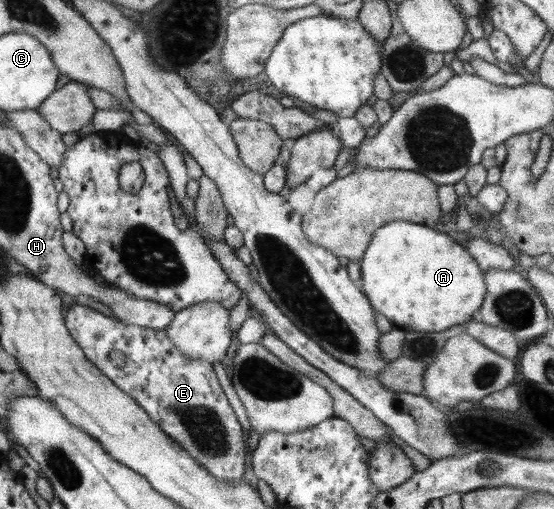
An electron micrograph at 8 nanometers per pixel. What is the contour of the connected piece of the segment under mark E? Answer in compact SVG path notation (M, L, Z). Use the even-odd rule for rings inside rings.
M78 303L65 312L64 319L69 334L81 347L84 355L107 378L110 378L117 388L129 395L135 403L151 417L151 420L169 435L175 442L188 452L205 470L215 478L223 478L229 482L239 482L245 474L245 456L248 456L248 448L243 441L242 427L226 398L214 366L206 360L193 360L184 355L165 331L153 328L144 328L135 324L123 324L117 318L109 318L93 310L89 306L81 306ZM118 350L125 356L125 365L115 367L109 361L109 353Z

